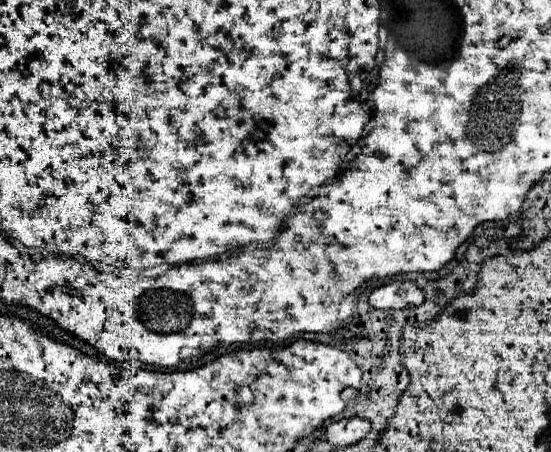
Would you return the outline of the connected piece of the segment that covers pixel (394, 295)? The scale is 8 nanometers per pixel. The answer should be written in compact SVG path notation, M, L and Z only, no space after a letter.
M389 282L369 296L369 306L379 310L389 308L411 308L423 302L423 292L415 286L415 282Z

